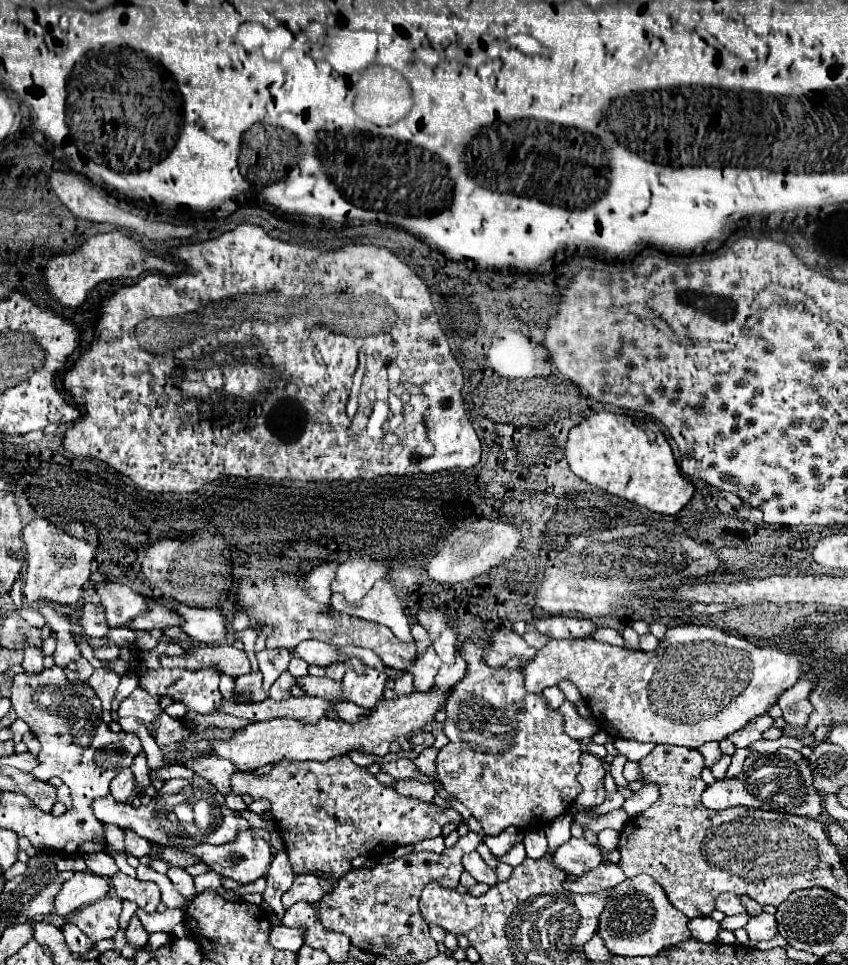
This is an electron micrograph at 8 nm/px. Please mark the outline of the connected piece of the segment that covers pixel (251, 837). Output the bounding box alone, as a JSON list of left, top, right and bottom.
[179,831,271,883]

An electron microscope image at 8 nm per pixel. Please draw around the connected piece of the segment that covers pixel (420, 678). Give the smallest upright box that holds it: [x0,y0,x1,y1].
[411,647,441,691]

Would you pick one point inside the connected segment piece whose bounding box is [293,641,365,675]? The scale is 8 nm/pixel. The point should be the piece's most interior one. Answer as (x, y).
(314, 652)

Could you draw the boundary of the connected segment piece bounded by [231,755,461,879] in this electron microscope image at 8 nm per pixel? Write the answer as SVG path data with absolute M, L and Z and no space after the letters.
M347 755L343 757L337 757L337 759L329 759L329 761L281 761L277 765L273 765L273 769L263 775L263 777L255 777L253 773L235 773L231 777L231 789L235 795L243 795L243 793L249 793L253 799L267 799L271 803L269 811L277 823L277 829L283 837L283 843L285 843L285 853L291 861L291 869L293 873L315 873L315 871L321 871L321 873L331 873L335 879L341 879L343 875L347 875L351 871L351 859L355 859L357 855L365 855L365 857L377 857L377 855L383 855L387 853L389 849L395 849L397 845L415 845L427 837L437 837L441 835L441 829L445 823L451 823L451 821L457 821L461 823L461 815L455 811L455 809L439 809L431 803L423 803L423 801L417 801L417 799L411 799L411 797L403 797L399 795L395 789L389 789L389 787L383 787L375 775L371 775L365 767L359 767L355 765Z

